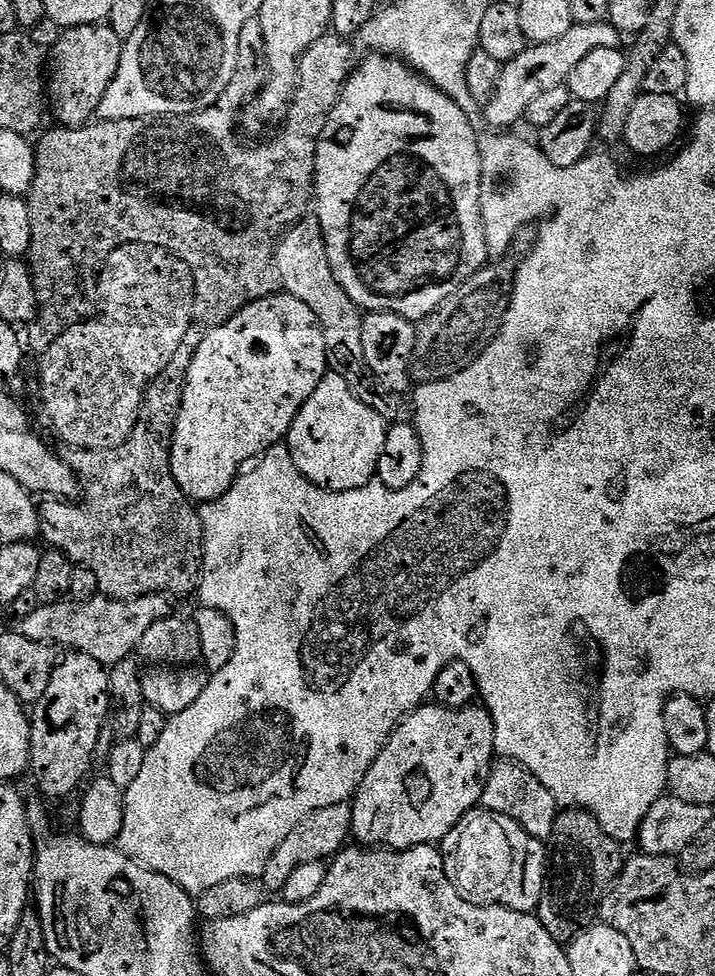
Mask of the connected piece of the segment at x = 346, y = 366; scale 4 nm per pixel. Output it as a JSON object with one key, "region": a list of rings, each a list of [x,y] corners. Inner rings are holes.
{"region":[[[315,214],[297,220],[295,226],[281,236],[280,243],[276,246],[276,274],[279,287],[287,295],[298,298],[298,302],[306,302],[306,306],[314,310],[314,318],[318,318],[320,329],[326,338],[329,369],[346,378],[353,394],[359,396],[364,403],[371,404],[374,414],[378,414],[386,422],[395,421],[399,417],[396,415],[400,408],[391,404],[387,395],[380,396],[382,385],[374,379],[366,366],[366,354],[362,354],[362,310],[334,278],[324,231]]]}

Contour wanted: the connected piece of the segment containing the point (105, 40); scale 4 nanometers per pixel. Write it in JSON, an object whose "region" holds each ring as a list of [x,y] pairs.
{"region":[[[83,24],[73,28],[65,28],[59,33],[52,53],[46,56],[46,100],[50,112],[56,115],[55,123],[66,128],[82,128],[96,116],[102,98],[106,98],[106,90],[110,90],[110,82],[114,82],[114,74],[118,74],[118,66],[122,62],[124,40],[113,30],[111,24]]]}

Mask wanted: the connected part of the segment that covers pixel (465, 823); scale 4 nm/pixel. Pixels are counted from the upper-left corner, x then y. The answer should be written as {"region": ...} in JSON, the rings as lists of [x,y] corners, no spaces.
{"region":[[[477,806],[460,819],[446,834],[446,838],[439,845],[444,856],[444,869],[450,882],[458,890],[462,898],[471,904],[481,906],[495,906],[509,908],[515,912],[535,913],[544,896],[544,882],[546,879],[546,844],[543,840],[535,840],[518,822],[506,818],[497,812],[489,812]]]}

